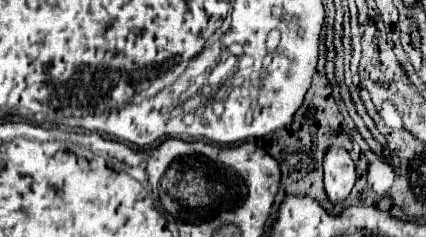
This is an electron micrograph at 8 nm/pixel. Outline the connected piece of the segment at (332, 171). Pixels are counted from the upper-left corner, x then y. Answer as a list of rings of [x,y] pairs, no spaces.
[[[330,147],[324,155],[324,189],[332,203],[340,203],[354,187],[354,161],[342,147]]]

